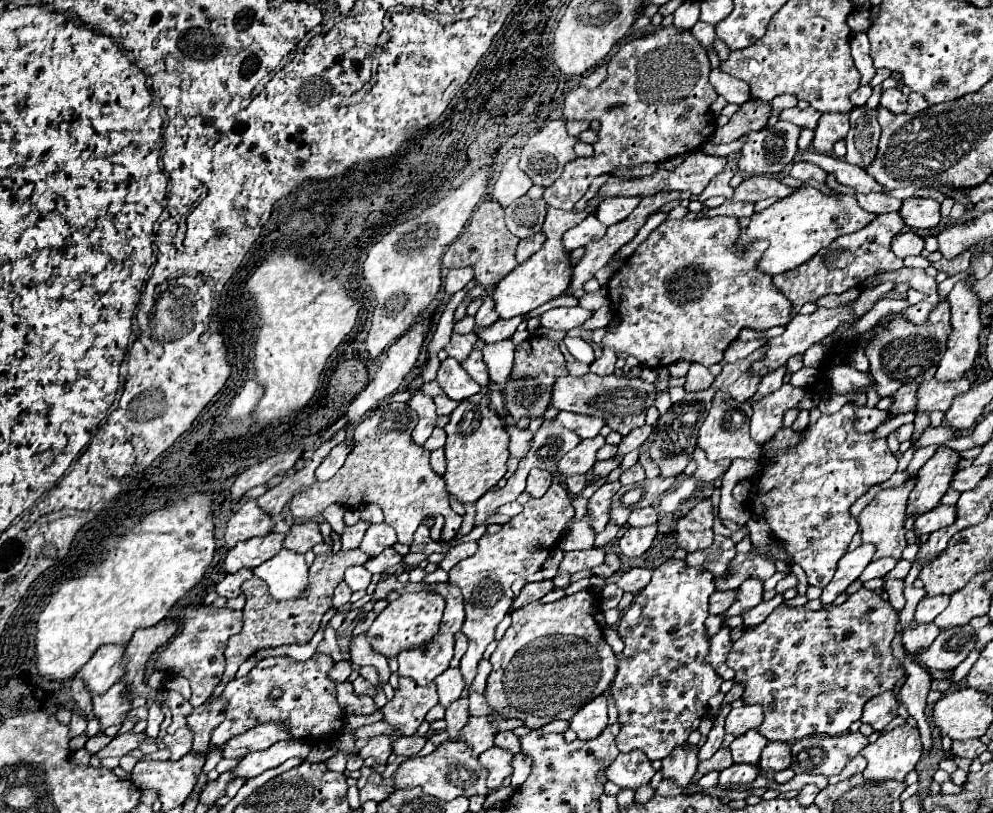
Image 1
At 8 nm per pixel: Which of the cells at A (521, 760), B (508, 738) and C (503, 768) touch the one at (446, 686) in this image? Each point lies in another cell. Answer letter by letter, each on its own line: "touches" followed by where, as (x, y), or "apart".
A: apart
B: apart
C: apart

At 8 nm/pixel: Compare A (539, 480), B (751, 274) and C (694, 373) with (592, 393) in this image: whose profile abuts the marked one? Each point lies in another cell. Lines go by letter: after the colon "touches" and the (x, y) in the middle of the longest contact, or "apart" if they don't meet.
A: apart
B: touches (600, 375)
C: apart

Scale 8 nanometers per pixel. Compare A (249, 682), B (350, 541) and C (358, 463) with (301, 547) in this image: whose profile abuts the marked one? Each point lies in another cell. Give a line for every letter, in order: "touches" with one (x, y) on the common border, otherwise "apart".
A: apart
B: apart
C: touches (307, 520)

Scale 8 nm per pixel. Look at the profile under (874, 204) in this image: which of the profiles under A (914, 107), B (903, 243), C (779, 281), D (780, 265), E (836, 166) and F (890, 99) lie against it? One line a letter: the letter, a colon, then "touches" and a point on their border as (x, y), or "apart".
A: apart
B: apart
C: touches (887, 212)
D: touches (862, 207)
E: touches (869, 192)
F: apart

